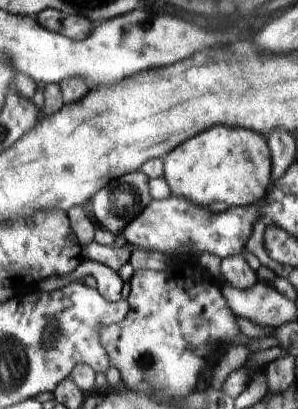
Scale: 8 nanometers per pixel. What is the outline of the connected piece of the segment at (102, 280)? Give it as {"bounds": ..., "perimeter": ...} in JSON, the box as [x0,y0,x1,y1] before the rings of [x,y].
{"bounds":[35,260,123,302],"perimeter":[[[83,260],[71,274],[65,274],[65,276],[51,276],[51,278],[45,278],[43,282],[37,282],[35,284],[35,290],[37,292],[57,292],[57,290],[63,290],[65,286],[73,284],[73,282],[79,282],[83,280],[85,276],[93,276],[95,282],[97,282],[97,290],[99,294],[107,300],[107,302],[117,302],[121,296],[121,286],[123,282],[119,280],[117,272],[111,270],[109,266],[103,266],[99,262],[93,262],[93,260]]]}

